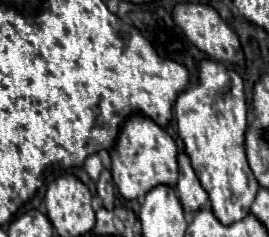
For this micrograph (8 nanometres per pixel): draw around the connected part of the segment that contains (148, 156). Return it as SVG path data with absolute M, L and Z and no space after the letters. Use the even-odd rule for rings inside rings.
M131 116L125 120L115 148L111 150L113 182L125 200L139 200L155 186L177 184L177 146L173 138L145 116Z

